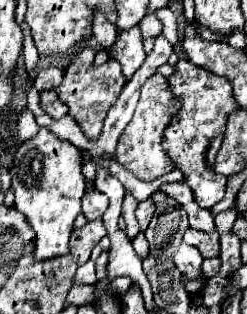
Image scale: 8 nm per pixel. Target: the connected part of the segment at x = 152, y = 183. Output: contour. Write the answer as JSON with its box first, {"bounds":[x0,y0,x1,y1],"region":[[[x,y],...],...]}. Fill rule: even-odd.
{"bounds":[79,148,181,202],"region":[[[79,148],[79,152],[81,152],[81,156],[83,156],[83,160],[85,162],[95,162],[95,164],[103,164],[103,166],[107,166],[107,170],[109,170],[109,174],[111,176],[115,176],[121,184],[123,184],[123,188],[125,190],[129,190],[129,194],[137,200],[137,202],[141,202],[141,200],[147,200],[161,184],[165,184],[165,182],[175,182],[175,180],[181,180],[181,171],[174,170],[169,172],[169,174],[165,174],[165,176],[159,176],[159,178],[155,178],[155,180],[149,180],[149,182],[143,182],[143,180],[139,180],[139,178],[135,178],[125,166],[121,166],[119,162],[117,162],[117,158],[115,156],[99,156],[99,158],[91,158],[91,154],[87,152],[87,150],[83,150],[83,148]]]}

